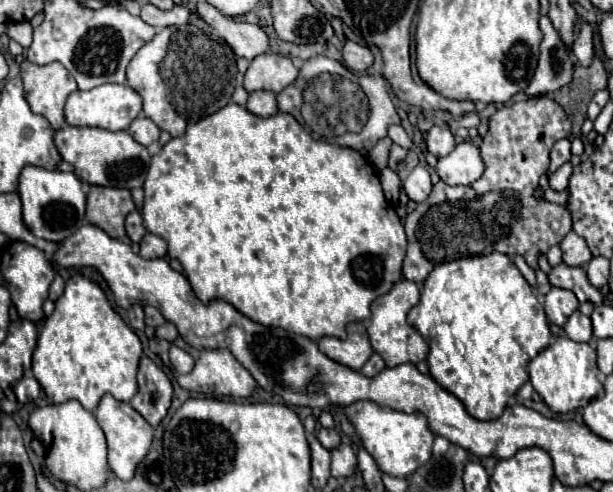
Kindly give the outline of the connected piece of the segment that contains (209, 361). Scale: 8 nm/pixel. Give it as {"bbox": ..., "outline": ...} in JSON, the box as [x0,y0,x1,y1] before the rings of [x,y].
{"bbox":[175,337,257,397],"outline":[[[181,337],[175,341],[175,345],[185,349],[195,359],[195,367],[189,375],[175,373],[175,379],[183,389],[197,391],[203,395],[215,395],[217,393],[217,395],[229,395],[229,397],[249,397],[253,393],[253,389],[257,387],[251,373],[227,349],[213,349],[213,351],[211,349],[193,349]]]}

